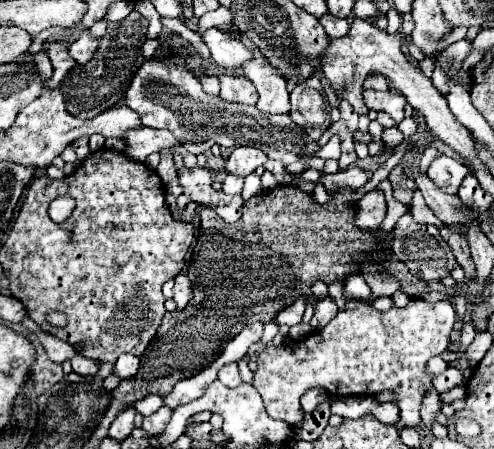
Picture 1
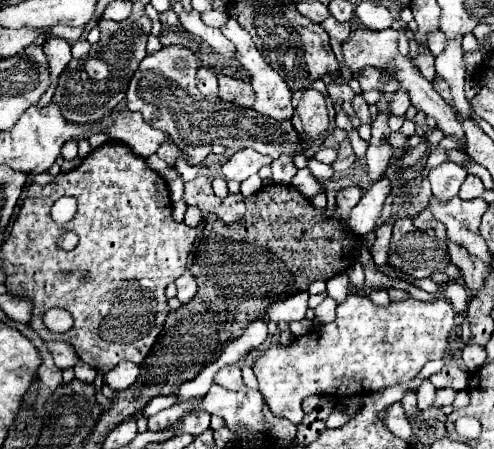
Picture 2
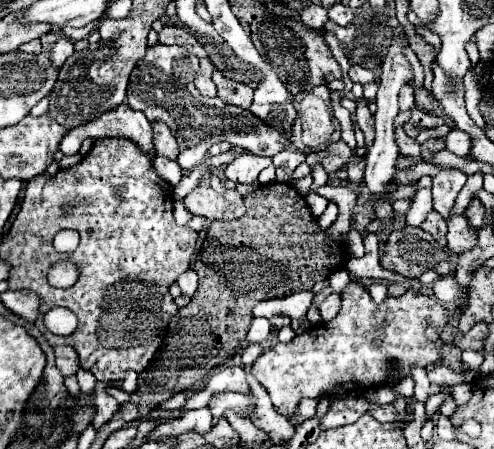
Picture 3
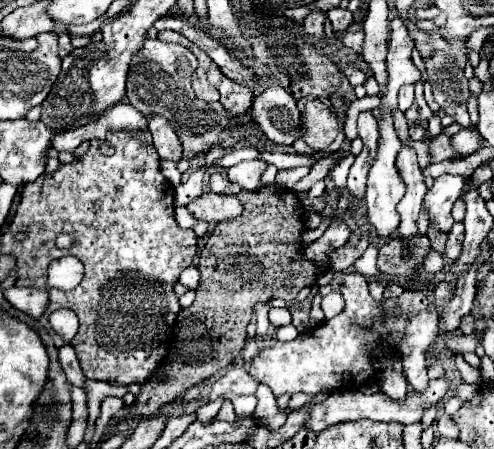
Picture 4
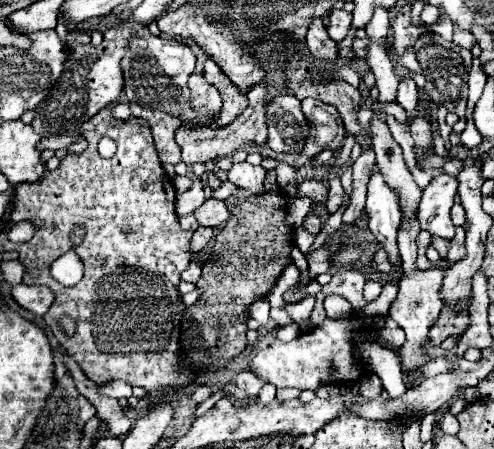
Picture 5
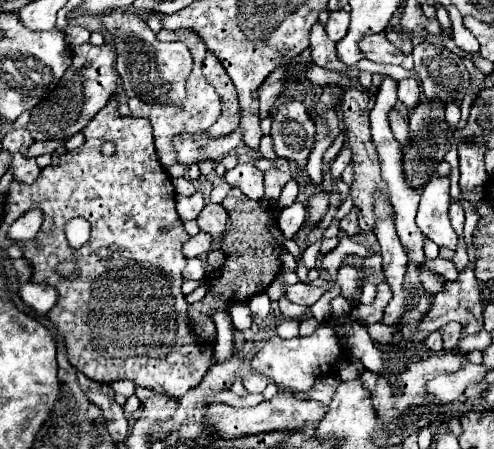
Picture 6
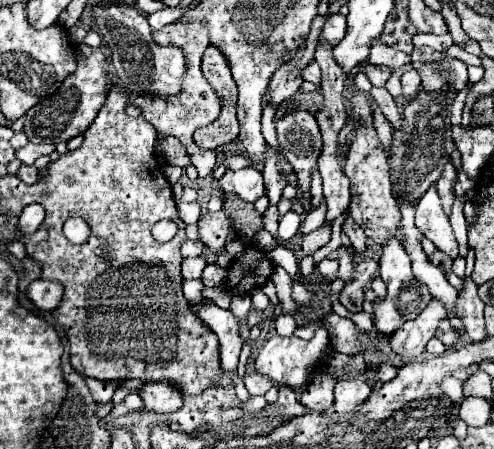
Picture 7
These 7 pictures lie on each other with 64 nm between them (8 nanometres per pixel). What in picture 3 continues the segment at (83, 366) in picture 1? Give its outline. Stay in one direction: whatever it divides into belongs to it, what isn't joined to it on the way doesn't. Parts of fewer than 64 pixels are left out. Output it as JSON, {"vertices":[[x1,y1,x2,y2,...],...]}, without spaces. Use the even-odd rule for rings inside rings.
{"vertices":[[78,368,76,372,76,378,78,378,78,384,80,384,80,390,82,392,88,392,92,396,94,392,94,386,96,386,96,378,90,370,84,370,84,368]]}

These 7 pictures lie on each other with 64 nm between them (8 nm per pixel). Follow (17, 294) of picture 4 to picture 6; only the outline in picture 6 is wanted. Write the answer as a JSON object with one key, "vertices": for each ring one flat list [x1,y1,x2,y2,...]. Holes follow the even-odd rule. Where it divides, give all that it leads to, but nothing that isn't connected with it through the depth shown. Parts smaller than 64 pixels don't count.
{"vertices":[[26,282,20,286,18,290,22,302,30,308,34,308,38,314,46,314,58,300,58,292,50,286,44,286,44,284,32,284,32,282]]}

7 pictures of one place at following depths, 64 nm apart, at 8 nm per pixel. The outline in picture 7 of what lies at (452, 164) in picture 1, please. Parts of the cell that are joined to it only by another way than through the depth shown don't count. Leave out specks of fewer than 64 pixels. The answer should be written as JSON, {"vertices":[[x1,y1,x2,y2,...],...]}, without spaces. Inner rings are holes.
{"vertices":[[436,184,428,188,428,192,418,200,416,206,416,226,424,232,428,240,436,244,438,250,446,252,448,256,458,256,458,242,454,238,450,220,442,208,442,198,438,194]]}

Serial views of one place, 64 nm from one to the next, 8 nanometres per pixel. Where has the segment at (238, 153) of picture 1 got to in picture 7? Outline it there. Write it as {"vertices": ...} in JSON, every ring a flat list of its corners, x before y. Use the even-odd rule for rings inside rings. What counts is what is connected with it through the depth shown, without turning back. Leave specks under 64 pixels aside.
{"vertices":[[248,166,242,170,226,170,226,174,220,178,218,188,228,194,236,194,246,202,256,202,260,196,264,196,264,184,262,184,262,172]]}

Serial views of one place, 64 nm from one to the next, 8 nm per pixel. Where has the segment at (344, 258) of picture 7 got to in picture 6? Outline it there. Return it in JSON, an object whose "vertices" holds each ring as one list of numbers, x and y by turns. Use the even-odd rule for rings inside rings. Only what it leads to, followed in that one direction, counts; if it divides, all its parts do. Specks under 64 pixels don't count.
{"vertices":[[344,264,344,266,340,266,340,270,338,270,336,280,332,280,330,284,332,284,332,288,338,286,338,288,340,288,340,294,342,294,344,298,352,300,352,298,356,296,356,292,362,288,362,278,360,278,360,274,358,274,358,270,356,270,354,266]]}

